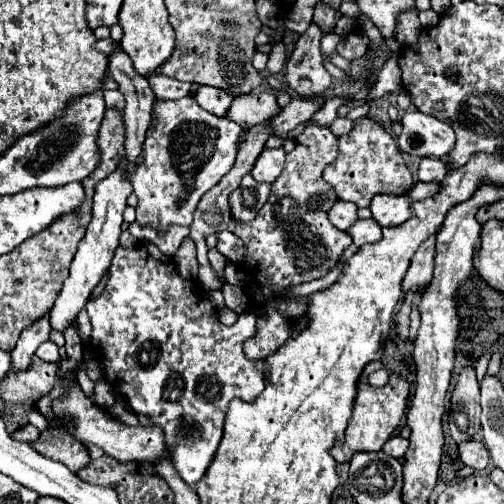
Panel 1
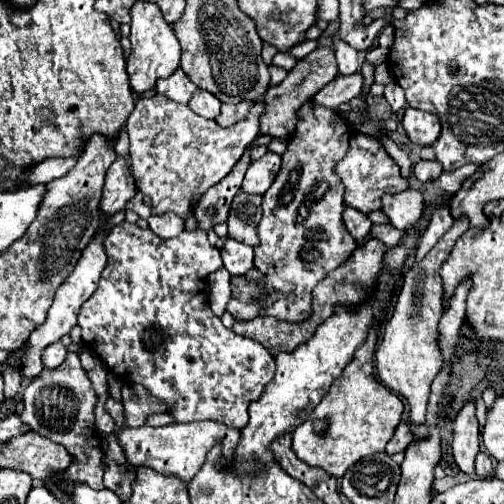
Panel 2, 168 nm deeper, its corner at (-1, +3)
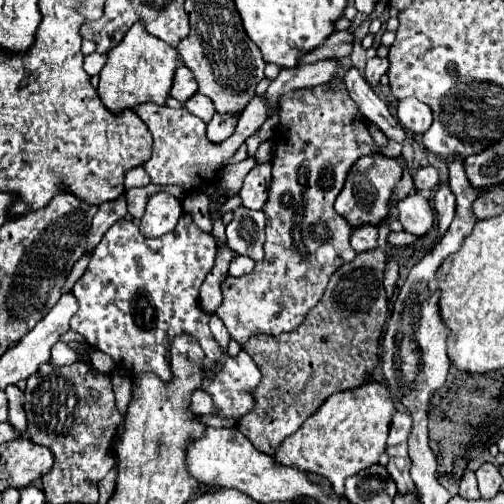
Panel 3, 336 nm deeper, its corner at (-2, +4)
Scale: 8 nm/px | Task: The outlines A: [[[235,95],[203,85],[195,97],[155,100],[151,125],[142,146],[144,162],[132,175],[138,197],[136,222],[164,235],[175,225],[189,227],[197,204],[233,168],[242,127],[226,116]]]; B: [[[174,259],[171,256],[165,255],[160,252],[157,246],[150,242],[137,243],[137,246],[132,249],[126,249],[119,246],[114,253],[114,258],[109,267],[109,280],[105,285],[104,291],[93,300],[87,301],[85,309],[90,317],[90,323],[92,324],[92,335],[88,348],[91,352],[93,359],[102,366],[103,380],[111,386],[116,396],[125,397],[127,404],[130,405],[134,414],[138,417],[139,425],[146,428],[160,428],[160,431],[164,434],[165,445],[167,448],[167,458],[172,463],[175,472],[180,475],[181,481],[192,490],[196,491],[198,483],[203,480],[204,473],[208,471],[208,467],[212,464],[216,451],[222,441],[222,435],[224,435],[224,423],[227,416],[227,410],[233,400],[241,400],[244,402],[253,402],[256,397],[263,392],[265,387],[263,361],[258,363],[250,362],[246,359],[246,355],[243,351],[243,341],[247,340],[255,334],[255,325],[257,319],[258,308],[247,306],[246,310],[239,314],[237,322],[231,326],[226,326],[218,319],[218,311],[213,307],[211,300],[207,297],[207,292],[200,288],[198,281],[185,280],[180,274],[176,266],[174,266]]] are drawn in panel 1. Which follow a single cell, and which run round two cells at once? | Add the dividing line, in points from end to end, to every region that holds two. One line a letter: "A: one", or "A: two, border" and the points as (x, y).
A: two, border (195, 97), (195, 101), (206, 110), (216, 115), (225, 116)
B: one

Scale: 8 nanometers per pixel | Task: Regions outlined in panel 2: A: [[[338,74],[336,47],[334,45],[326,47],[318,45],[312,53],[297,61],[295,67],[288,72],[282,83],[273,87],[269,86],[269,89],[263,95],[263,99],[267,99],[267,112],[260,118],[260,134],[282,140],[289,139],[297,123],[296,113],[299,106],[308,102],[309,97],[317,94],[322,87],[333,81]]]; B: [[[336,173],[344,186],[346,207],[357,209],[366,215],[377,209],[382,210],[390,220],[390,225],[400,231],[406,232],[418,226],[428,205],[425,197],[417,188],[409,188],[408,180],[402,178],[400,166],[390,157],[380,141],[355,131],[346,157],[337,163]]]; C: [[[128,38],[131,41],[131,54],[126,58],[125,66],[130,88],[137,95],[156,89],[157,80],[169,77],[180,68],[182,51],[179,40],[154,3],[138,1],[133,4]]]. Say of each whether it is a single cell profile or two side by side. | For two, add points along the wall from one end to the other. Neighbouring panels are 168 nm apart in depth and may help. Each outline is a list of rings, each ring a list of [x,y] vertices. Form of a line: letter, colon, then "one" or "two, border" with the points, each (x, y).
A: one
B: two, border (408, 188), (386, 194), (381, 199), (382, 209)
C: one

